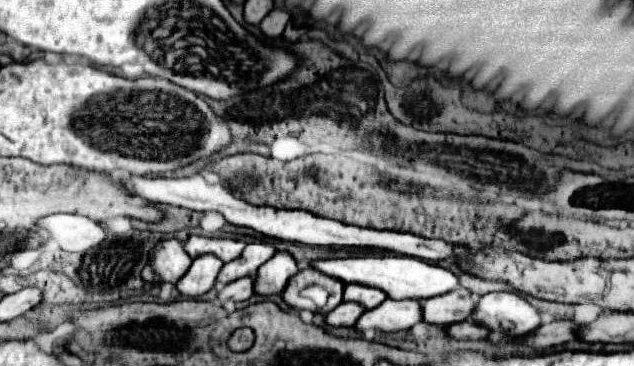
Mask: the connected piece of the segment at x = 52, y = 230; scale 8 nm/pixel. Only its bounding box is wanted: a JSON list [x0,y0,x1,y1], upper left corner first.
[38,215,106,251]

